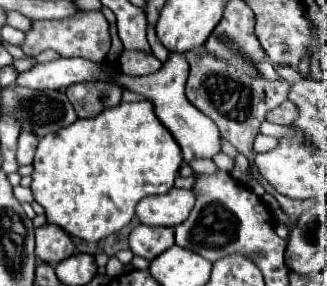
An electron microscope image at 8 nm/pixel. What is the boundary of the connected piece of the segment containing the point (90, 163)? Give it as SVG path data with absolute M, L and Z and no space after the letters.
M150 101L120 103L116 107L104 109L94 119L78 119L76 123L60 129L54 137L42 137L38 147L40 151L36 151L34 157L36 165L30 185L36 203L44 207L48 223L54 223L68 235L86 241L100 241L128 225L134 217L136 203L148 195L168 193L182 165L180 147L170 131L154 115Z

